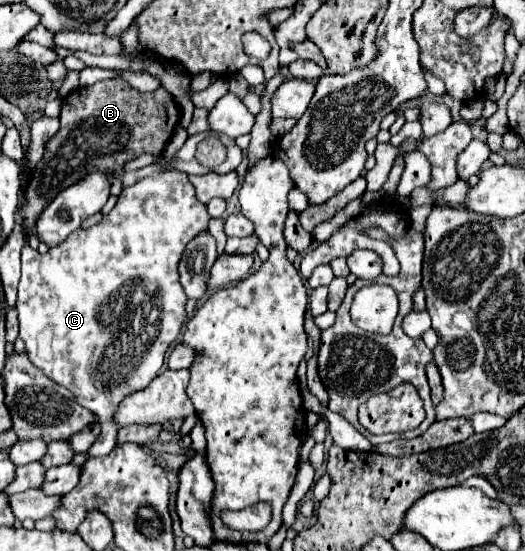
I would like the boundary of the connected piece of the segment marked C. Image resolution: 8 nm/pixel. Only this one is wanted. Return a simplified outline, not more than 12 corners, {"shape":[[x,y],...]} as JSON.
{"shape":[[187,174],[21,252],[29,360],[115,448],[187,320],[211,216]]}

